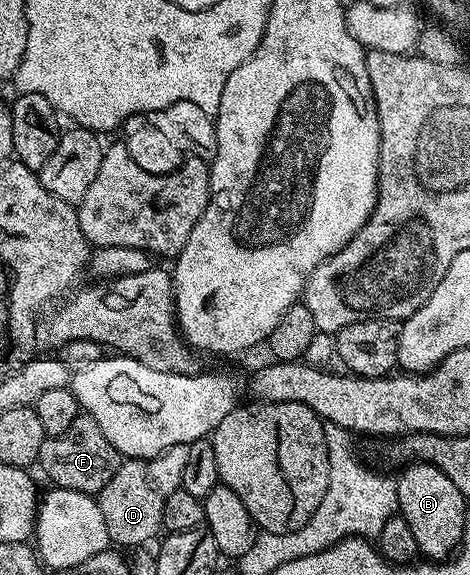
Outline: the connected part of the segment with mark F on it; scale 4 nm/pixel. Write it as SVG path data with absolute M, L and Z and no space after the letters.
M81 415L73 419L65 435L48 437L41 443L37 465L43 468L52 486L98 495L105 483L113 479L113 471L117 471L120 460L120 453L113 447L113 443L109 443L109 439L105 439L101 427L97 427L92 417Z

